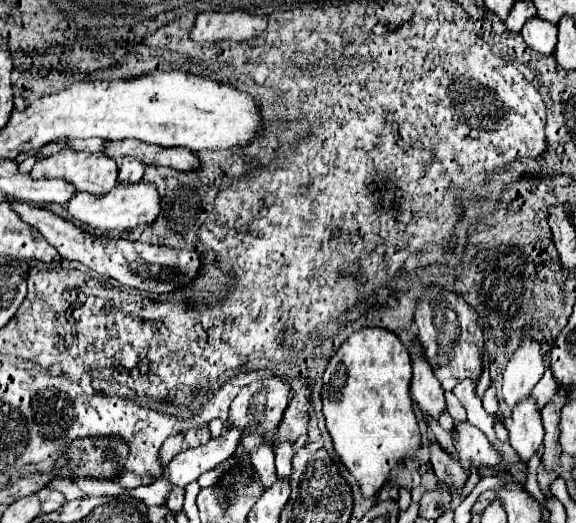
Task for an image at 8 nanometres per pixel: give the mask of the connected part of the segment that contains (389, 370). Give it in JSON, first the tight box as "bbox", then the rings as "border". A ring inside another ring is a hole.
{"bbox":[322,327,420,497],"border":[[[366,327],[352,333],[340,349],[330,357],[328,367],[322,375],[322,403],[324,403],[324,419],[326,429],[332,437],[334,451],[348,473],[356,479],[362,497],[374,497],[388,481],[390,471],[394,467],[404,465],[408,459],[416,457],[420,447],[420,429],[412,409],[410,399],[410,379],[412,379],[412,363],[402,341],[380,327]]]}

